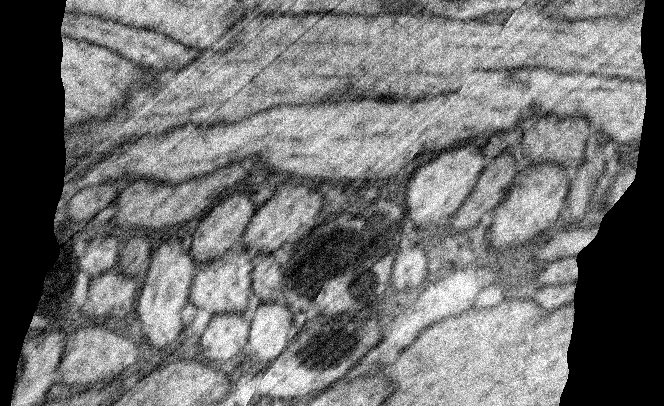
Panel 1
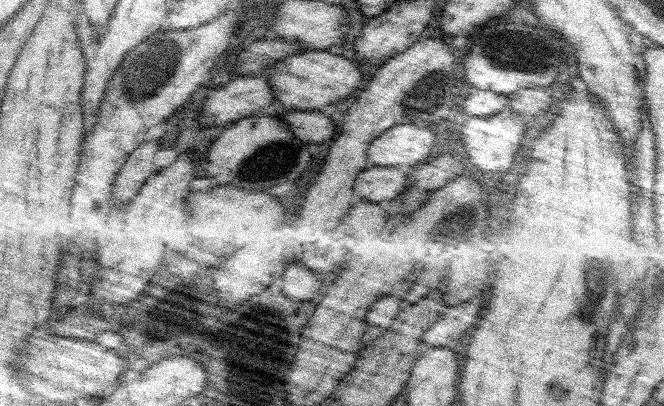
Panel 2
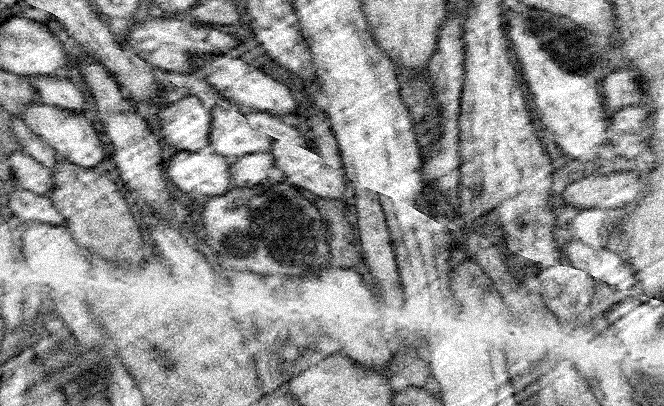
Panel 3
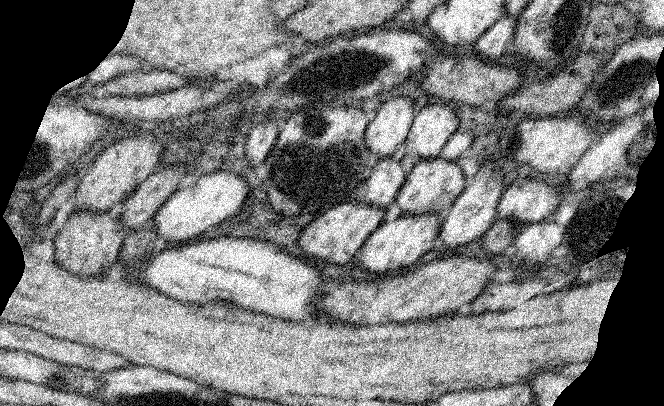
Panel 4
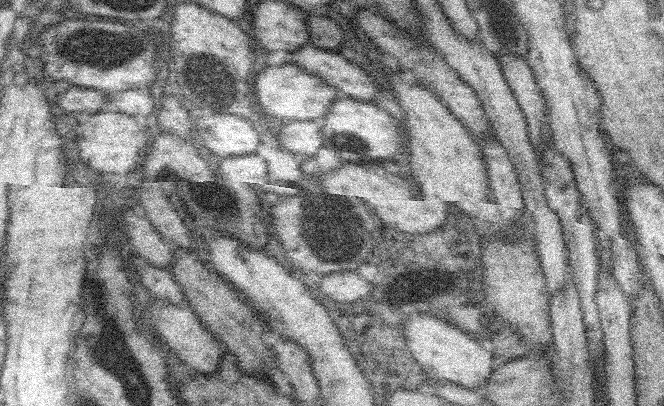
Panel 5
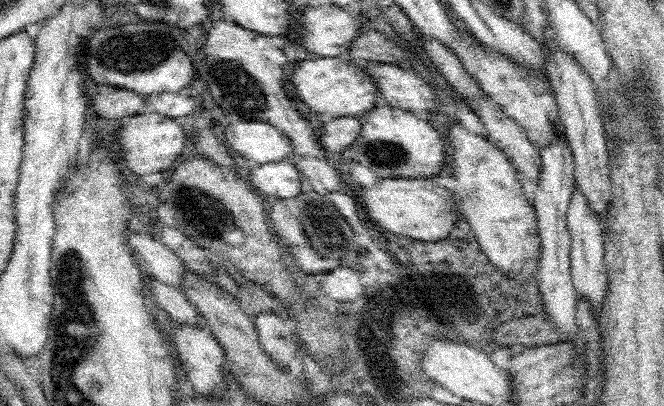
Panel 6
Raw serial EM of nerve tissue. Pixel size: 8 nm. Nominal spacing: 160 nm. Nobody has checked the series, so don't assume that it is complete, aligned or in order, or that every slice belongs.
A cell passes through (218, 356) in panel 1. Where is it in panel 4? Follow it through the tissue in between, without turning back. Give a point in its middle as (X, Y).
(432, 125)

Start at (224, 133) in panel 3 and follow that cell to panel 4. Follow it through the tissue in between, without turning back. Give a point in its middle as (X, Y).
(431, 185)

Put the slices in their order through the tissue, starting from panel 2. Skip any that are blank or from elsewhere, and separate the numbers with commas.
2, 6, 5, 4, 1, 3

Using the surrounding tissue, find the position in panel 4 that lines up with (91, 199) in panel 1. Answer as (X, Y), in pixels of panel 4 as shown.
(539, 281)

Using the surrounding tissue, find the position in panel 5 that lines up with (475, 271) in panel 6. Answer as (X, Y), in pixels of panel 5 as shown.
(492, 273)

